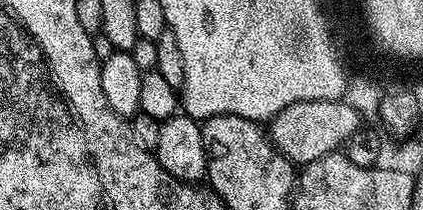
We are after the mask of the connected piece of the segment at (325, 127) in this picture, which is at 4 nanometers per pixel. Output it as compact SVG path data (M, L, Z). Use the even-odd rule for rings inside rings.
M306 100L282 108L270 120L272 145L293 164L313 162L327 154L337 153L361 129L362 115L344 100Z

